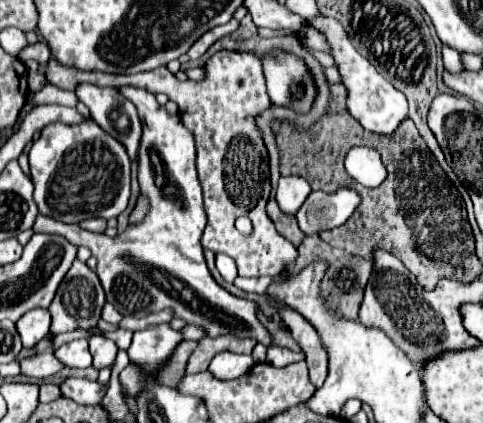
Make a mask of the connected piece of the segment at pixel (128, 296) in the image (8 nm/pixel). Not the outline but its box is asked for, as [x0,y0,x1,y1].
[34,87,270,345]

